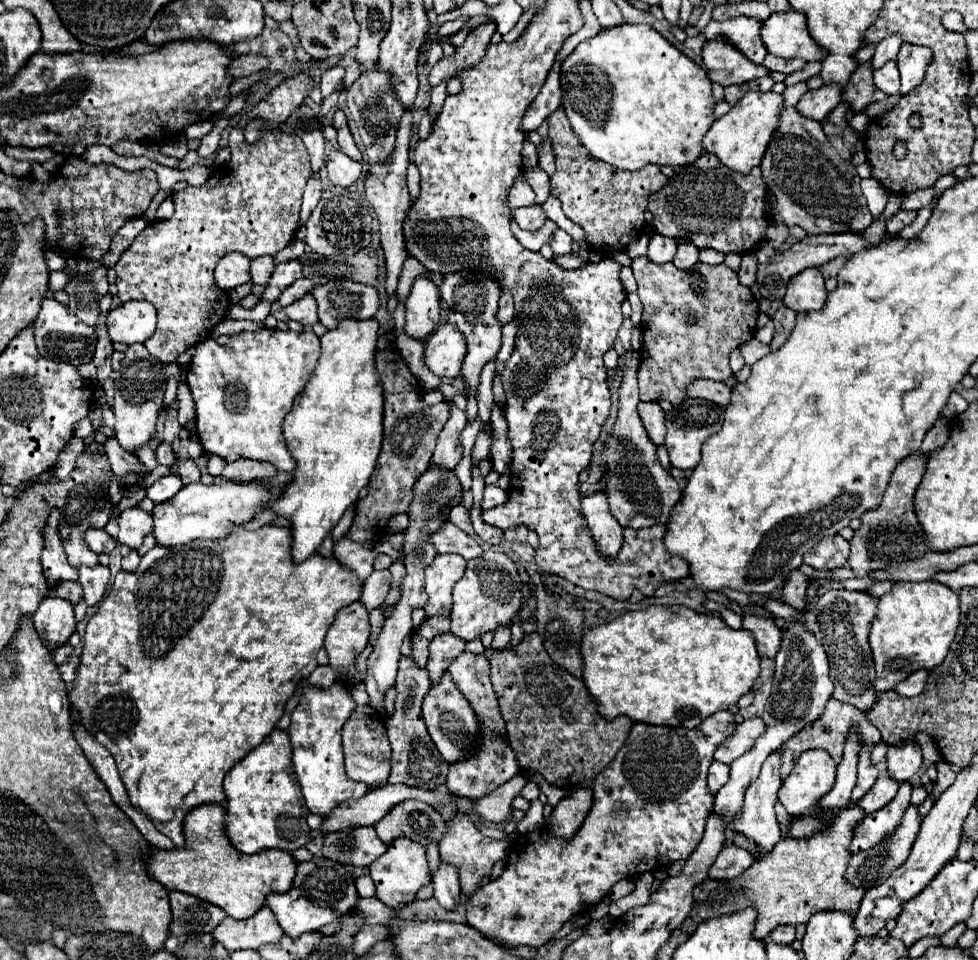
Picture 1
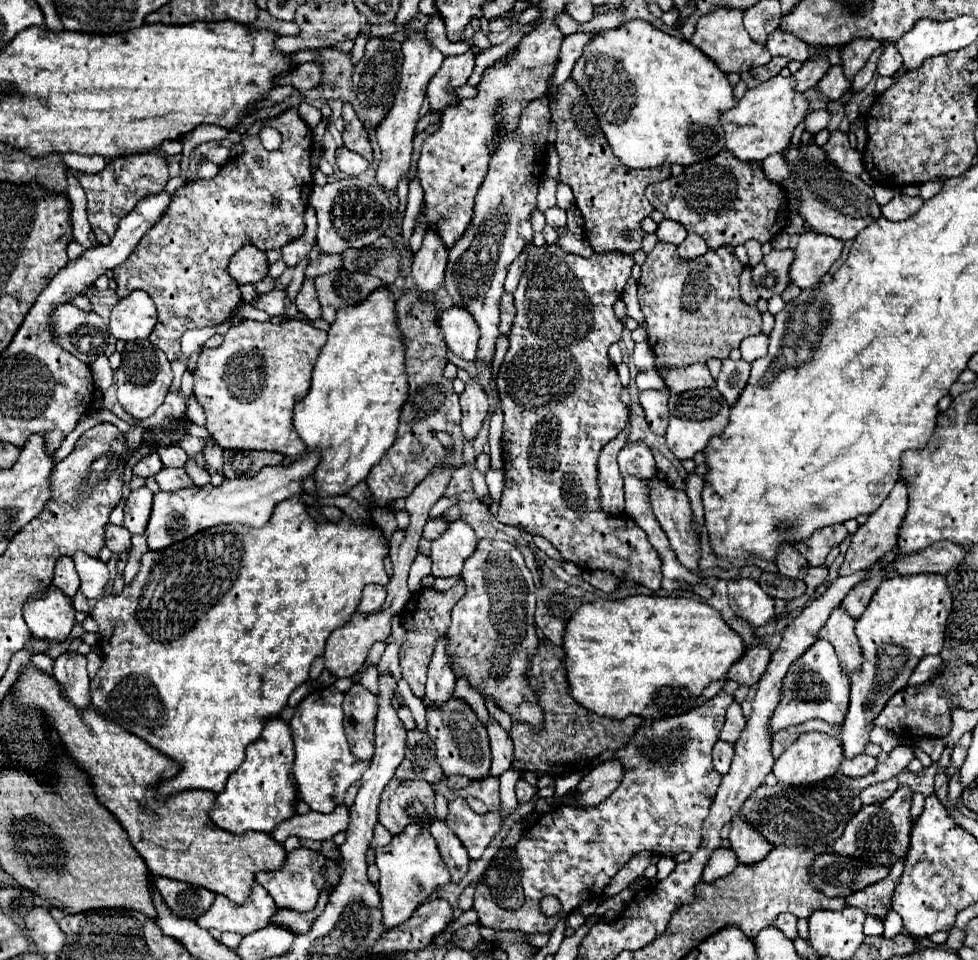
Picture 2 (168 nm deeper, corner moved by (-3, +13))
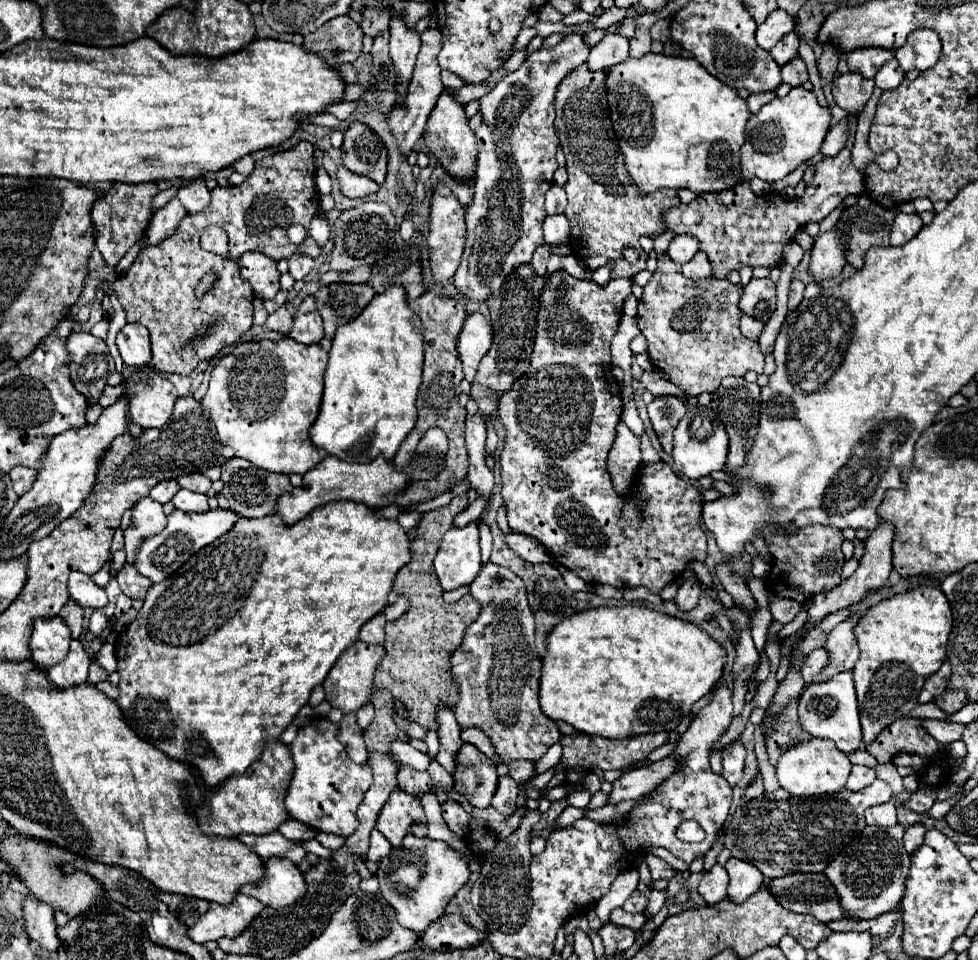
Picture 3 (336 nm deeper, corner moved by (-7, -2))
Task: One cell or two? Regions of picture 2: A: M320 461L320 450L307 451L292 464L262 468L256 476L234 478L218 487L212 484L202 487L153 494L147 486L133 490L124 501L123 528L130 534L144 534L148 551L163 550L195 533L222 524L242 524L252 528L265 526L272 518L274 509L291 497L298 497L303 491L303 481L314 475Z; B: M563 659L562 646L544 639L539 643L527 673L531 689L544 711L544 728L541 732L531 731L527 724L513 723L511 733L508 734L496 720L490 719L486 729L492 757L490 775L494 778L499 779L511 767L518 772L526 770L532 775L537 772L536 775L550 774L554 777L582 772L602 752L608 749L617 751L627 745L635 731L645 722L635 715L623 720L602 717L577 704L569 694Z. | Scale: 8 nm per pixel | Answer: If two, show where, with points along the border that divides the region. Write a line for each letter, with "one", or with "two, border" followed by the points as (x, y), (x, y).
A: two, border (154, 494), (150, 514), (144, 533)
B: two, border (510, 734), (513, 747), (512, 766)

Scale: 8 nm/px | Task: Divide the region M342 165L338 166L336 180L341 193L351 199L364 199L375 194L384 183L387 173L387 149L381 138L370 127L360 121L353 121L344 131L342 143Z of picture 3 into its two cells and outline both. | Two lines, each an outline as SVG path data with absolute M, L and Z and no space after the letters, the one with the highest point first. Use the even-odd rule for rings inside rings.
M353 121L344 131L342 166L353 173L371 178L380 186L387 173L387 149L370 127Z
M338 166L336 172L341 193L351 199L364 199L370 194L375 194L380 185L375 183L371 178L353 173L345 166Z

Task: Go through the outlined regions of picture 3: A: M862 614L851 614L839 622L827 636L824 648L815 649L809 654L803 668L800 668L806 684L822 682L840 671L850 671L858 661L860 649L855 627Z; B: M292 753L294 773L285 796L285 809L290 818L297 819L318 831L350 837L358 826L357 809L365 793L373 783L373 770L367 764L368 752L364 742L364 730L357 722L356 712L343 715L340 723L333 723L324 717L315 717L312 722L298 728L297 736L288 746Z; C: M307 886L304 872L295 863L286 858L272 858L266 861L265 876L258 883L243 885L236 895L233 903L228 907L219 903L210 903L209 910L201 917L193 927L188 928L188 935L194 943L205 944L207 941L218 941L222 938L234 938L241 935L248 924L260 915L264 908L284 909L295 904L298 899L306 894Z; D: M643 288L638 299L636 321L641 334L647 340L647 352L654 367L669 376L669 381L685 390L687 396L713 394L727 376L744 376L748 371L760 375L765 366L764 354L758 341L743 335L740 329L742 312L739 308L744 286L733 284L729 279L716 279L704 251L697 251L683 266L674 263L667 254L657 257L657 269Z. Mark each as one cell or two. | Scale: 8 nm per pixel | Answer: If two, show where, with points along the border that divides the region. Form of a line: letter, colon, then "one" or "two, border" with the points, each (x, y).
A: two, border (824, 648), (829, 655), (829, 661), (814, 681)
B: two, border (339, 723), (337, 737), (343, 745), (346, 754), (355, 762), (366, 764)
C: two, border (240, 892), (257, 898), (267, 906)
D: two, border (682, 266), (681, 271), (689, 278), (697, 279), (711, 276)

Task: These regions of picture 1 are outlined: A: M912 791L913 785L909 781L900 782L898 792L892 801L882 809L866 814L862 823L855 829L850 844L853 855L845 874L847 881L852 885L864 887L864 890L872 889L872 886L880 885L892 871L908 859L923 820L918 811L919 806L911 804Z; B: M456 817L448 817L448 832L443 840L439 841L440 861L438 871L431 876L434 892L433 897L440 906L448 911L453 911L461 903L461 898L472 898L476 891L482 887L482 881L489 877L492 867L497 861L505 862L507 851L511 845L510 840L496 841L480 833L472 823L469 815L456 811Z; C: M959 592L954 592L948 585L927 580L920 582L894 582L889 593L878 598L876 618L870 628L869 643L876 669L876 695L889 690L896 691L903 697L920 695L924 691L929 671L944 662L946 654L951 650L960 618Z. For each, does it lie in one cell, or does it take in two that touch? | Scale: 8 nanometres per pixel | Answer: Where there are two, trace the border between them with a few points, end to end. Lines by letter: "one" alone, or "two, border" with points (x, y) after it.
A: two, border (910, 804), (903, 810), (899, 822), (890, 832), (874, 845), (853, 853)
B: two, border (442, 863), (450, 865), (456, 870), (462, 896)
C: two, border (928, 672), (925, 669), (915, 670), (902, 679), (893, 690)

